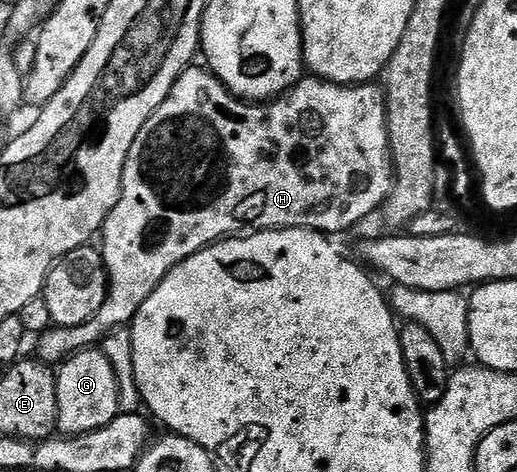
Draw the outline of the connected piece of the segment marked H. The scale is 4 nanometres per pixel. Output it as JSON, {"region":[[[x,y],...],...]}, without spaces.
{"region":[[[190,67],[182,71],[177,82],[171,87],[167,99],[159,103],[159,107],[143,123],[143,131],[135,135],[135,143],[131,143],[131,151],[127,155],[127,163],[123,167],[123,183],[121,184],[121,198],[119,203],[111,211],[111,215],[105,217],[105,226],[99,234],[99,248],[101,258],[105,264],[105,270],[109,276],[109,294],[103,299],[103,307],[87,319],[79,327],[50,327],[40,334],[36,356],[41,362],[50,367],[60,366],[62,361],[74,357],[84,349],[100,346],[101,340],[115,327],[128,326],[135,319],[139,307],[147,303],[147,299],[163,283],[163,279],[179,263],[183,263],[191,255],[195,255],[200,249],[205,249],[230,235],[237,235],[246,225],[246,230],[260,231],[262,229],[311,229],[326,235],[341,233],[352,225],[360,223],[364,217],[369,217],[373,212],[384,206],[389,198],[389,192],[393,189],[395,170],[393,167],[393,153],[389,150],[389,114],[385,112],[384,92],[373,93],[373,85],[336,85],[325,81],[321,77],[312,75],[302,76],[293,88],[288,89],[280,97],[274,97],[272,101],[264,103],[250,103],[242,98],[234,97],[228,89],[222,85],[221,80],[214,77],[208,68]]]}

